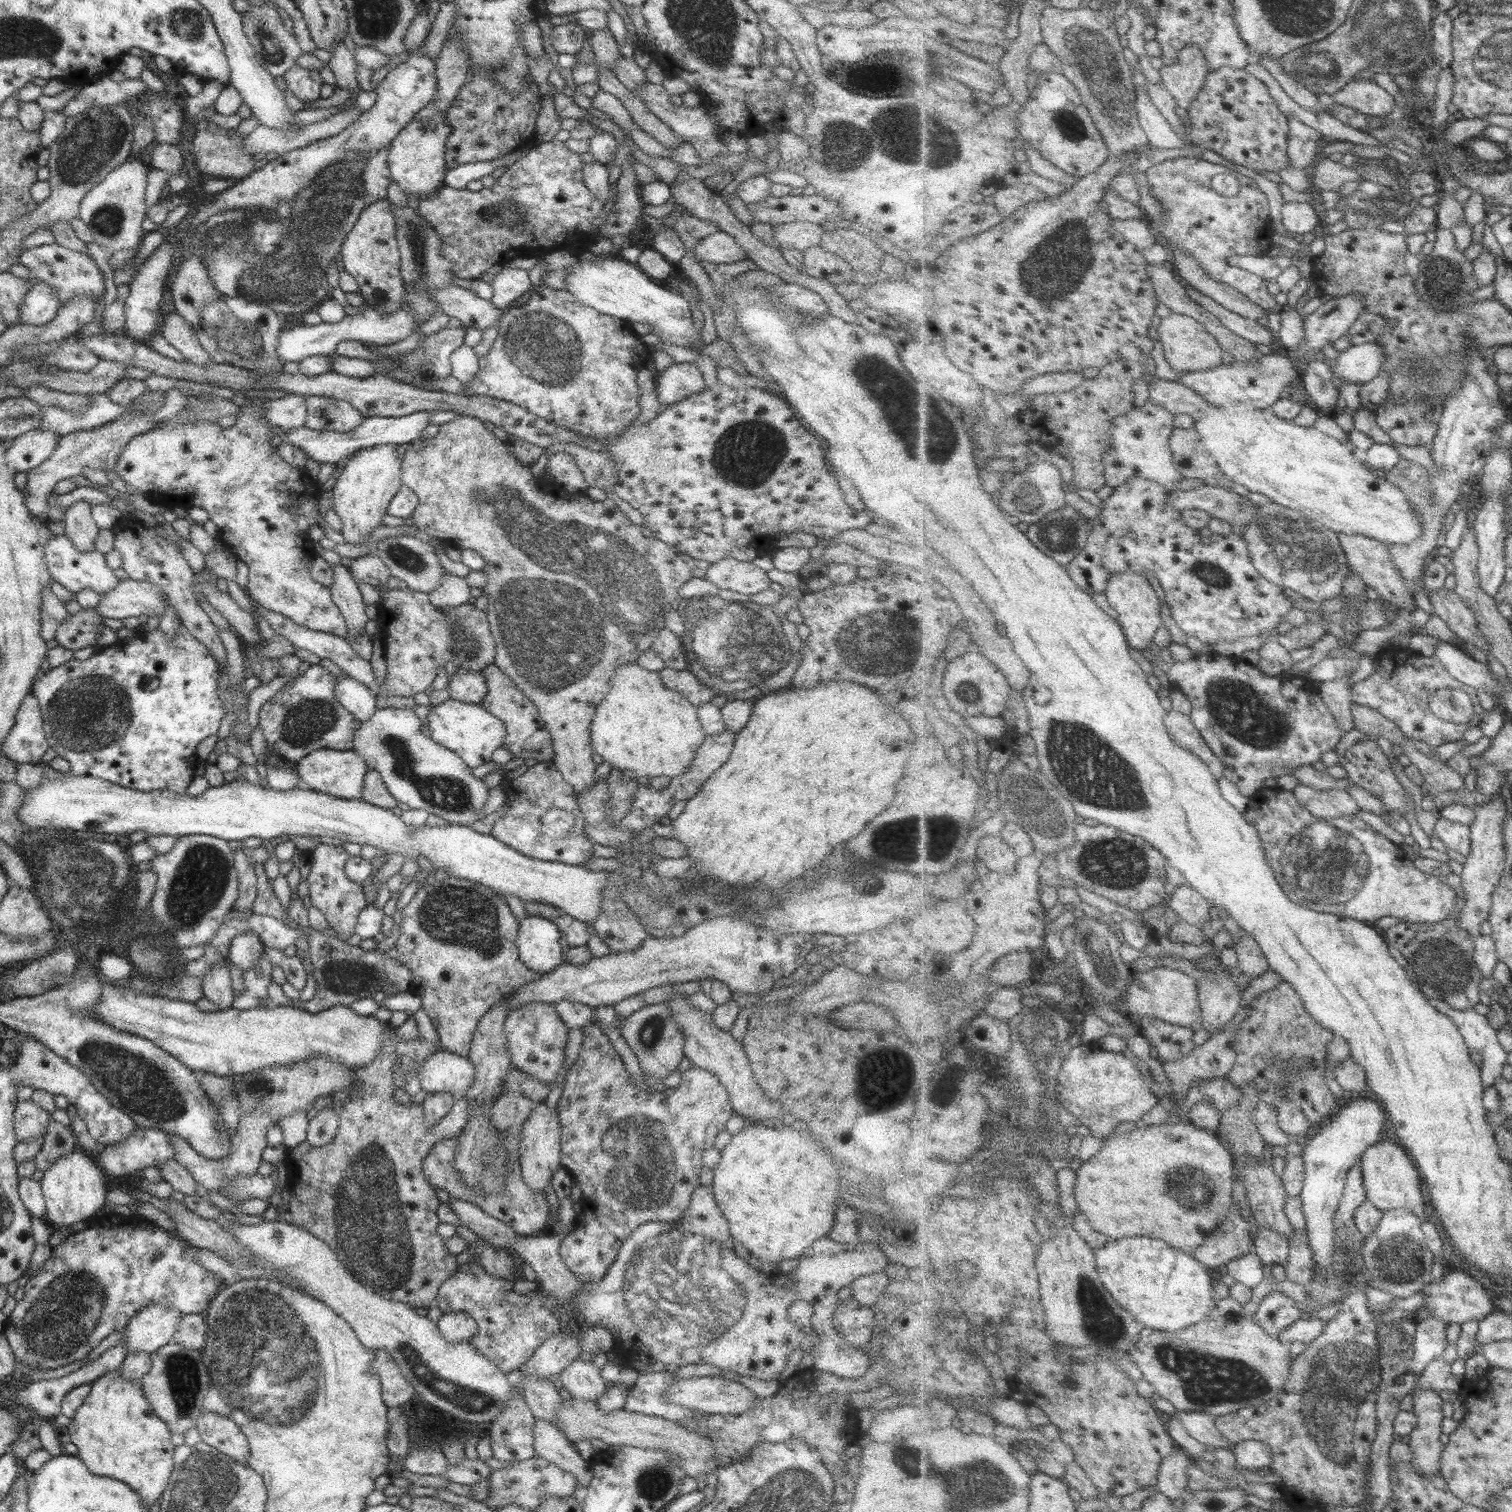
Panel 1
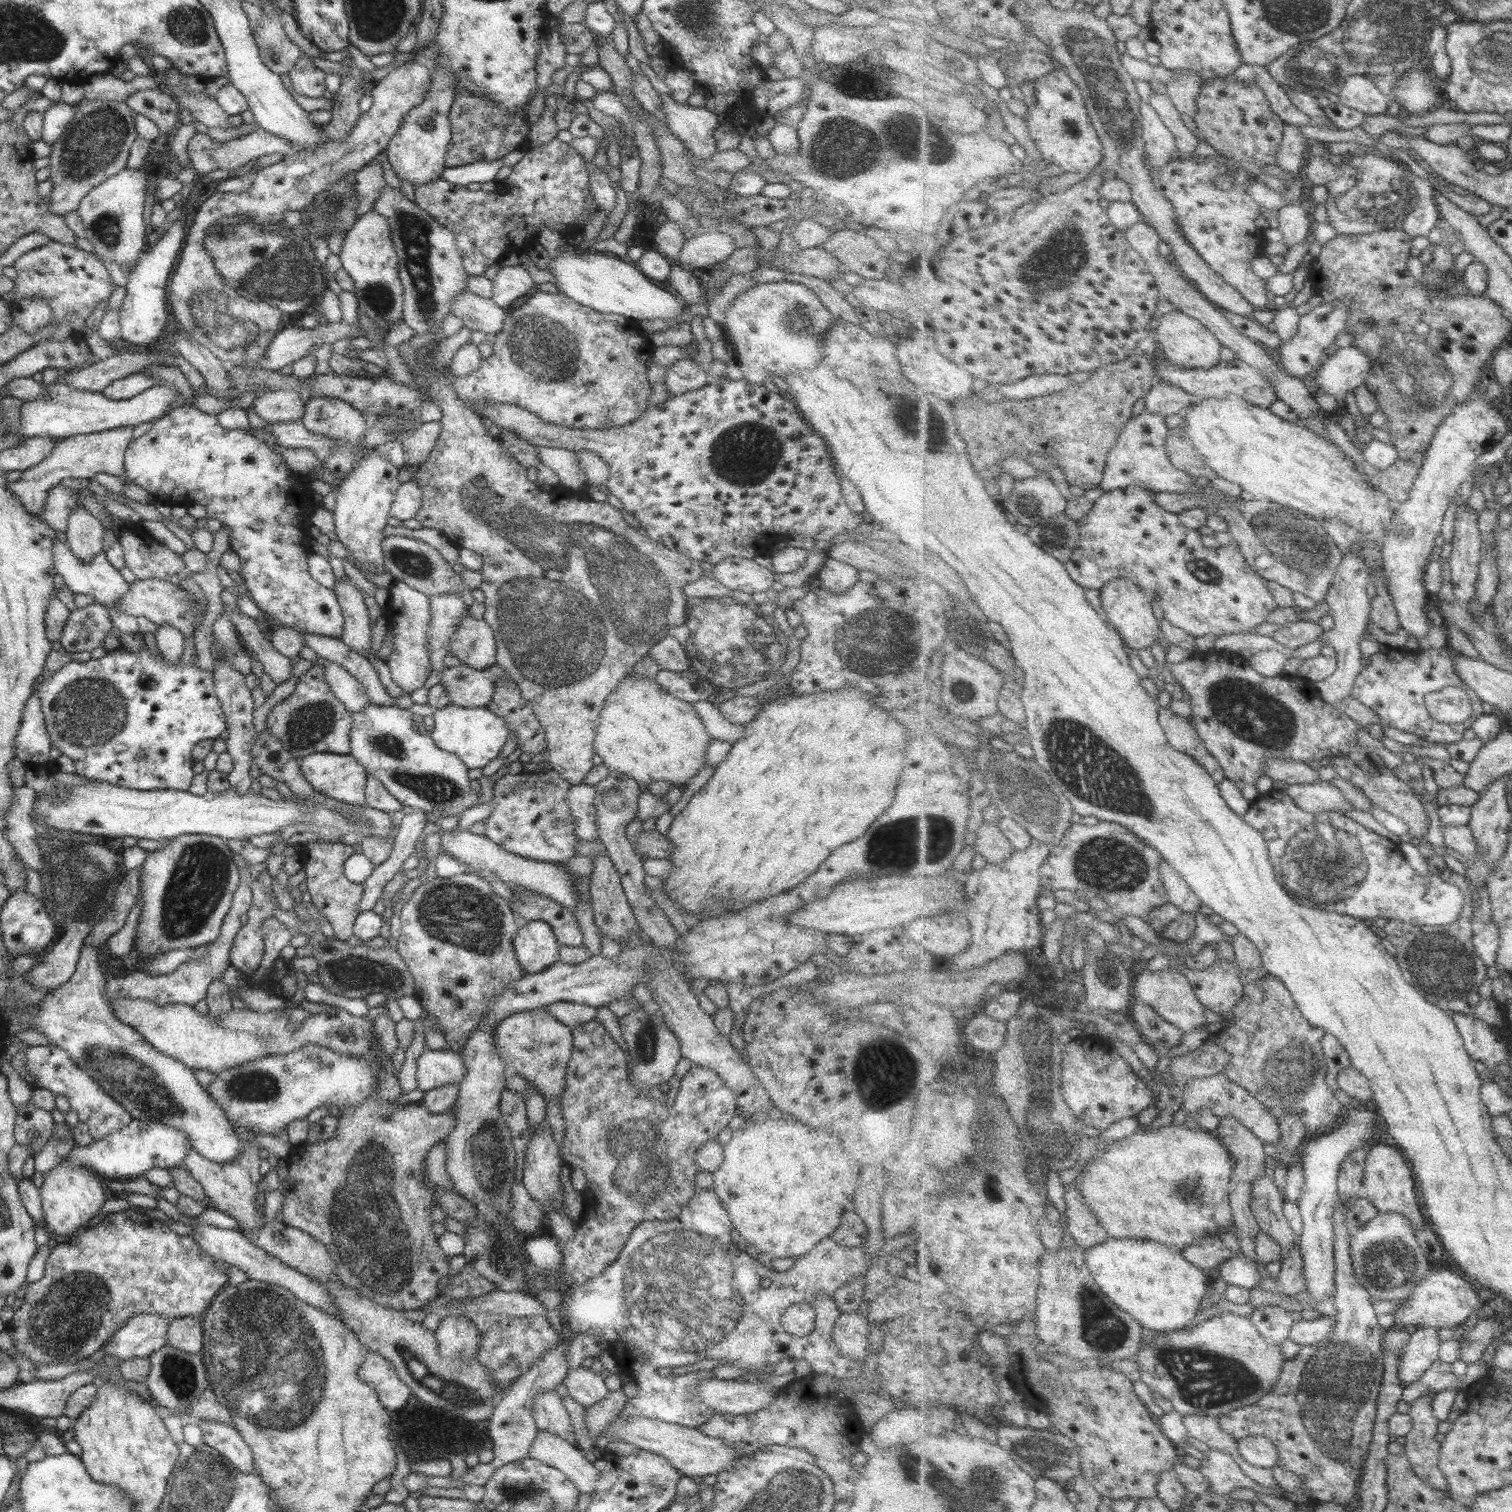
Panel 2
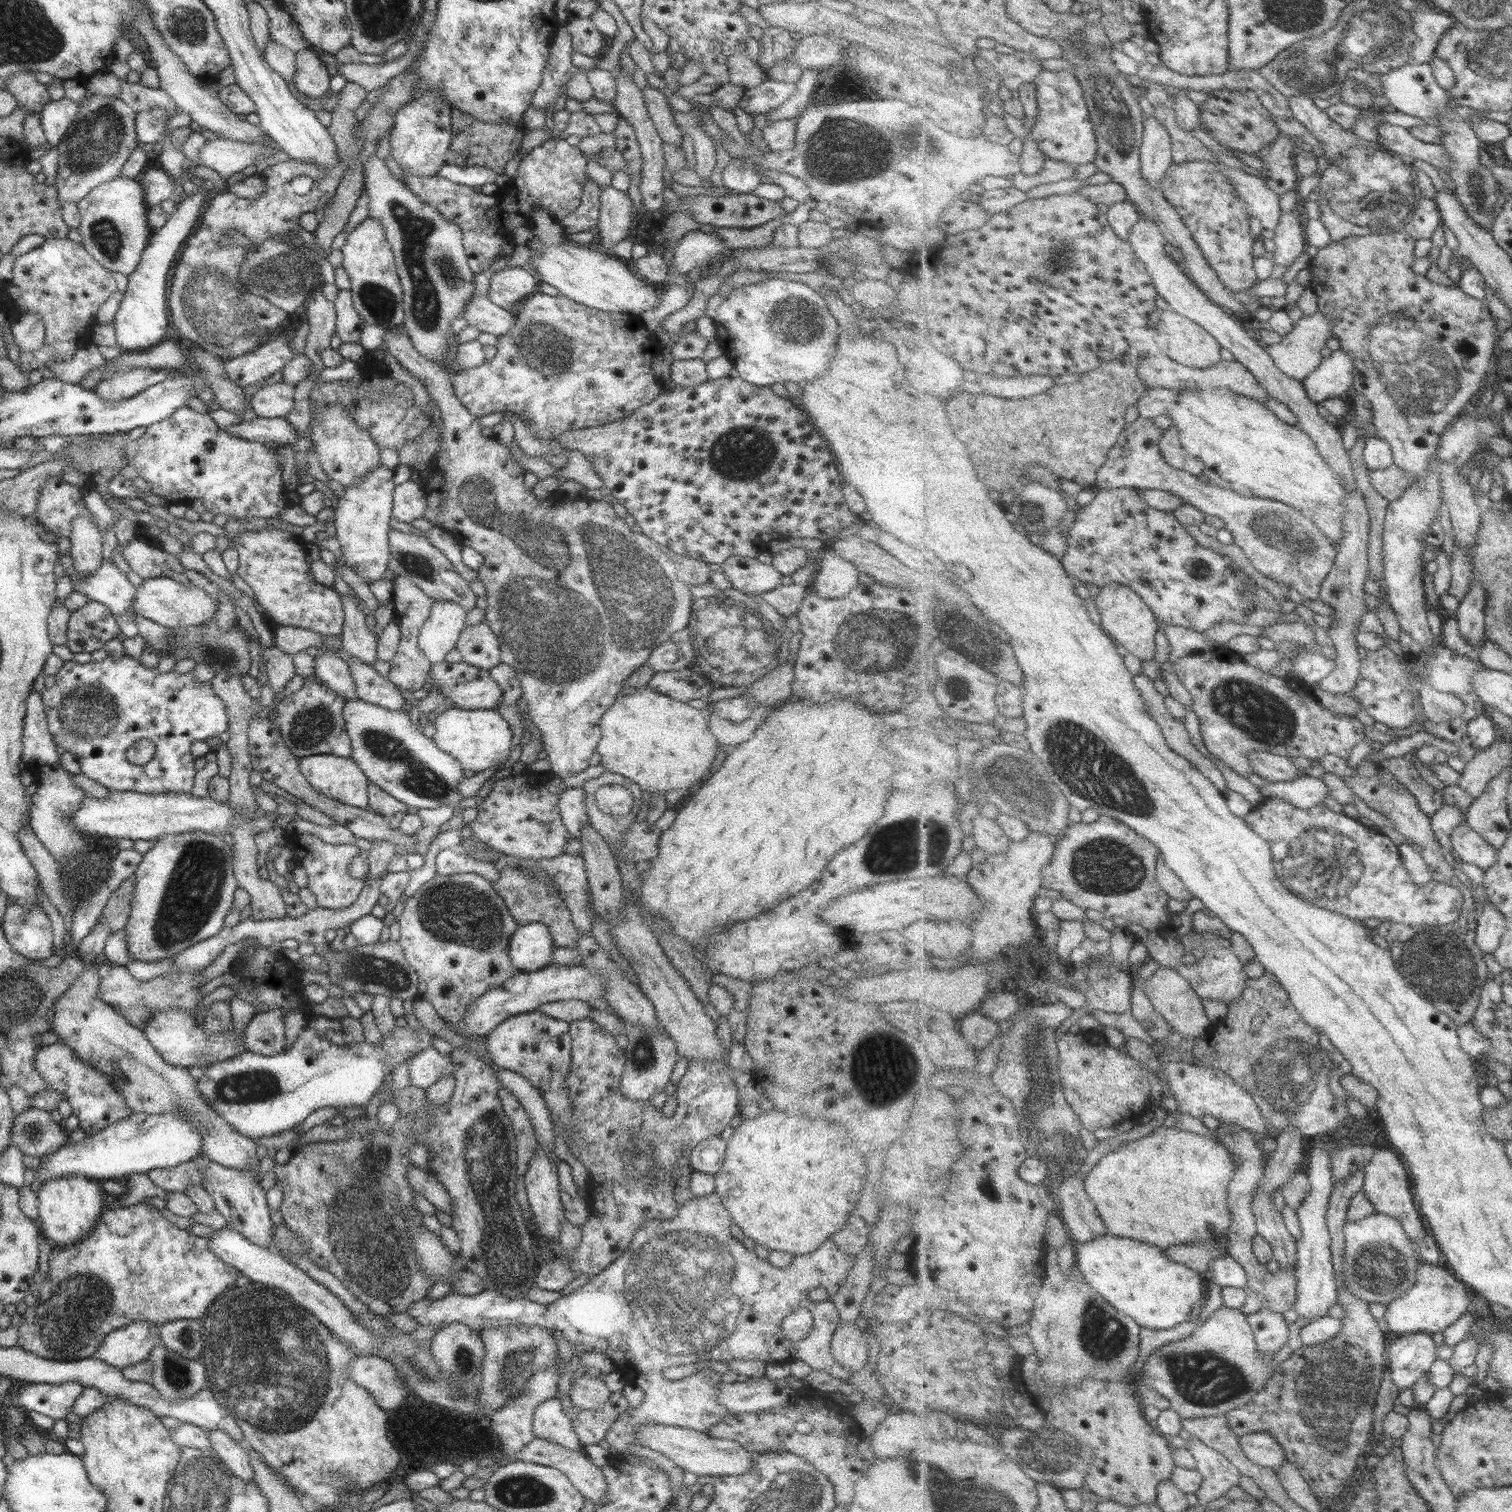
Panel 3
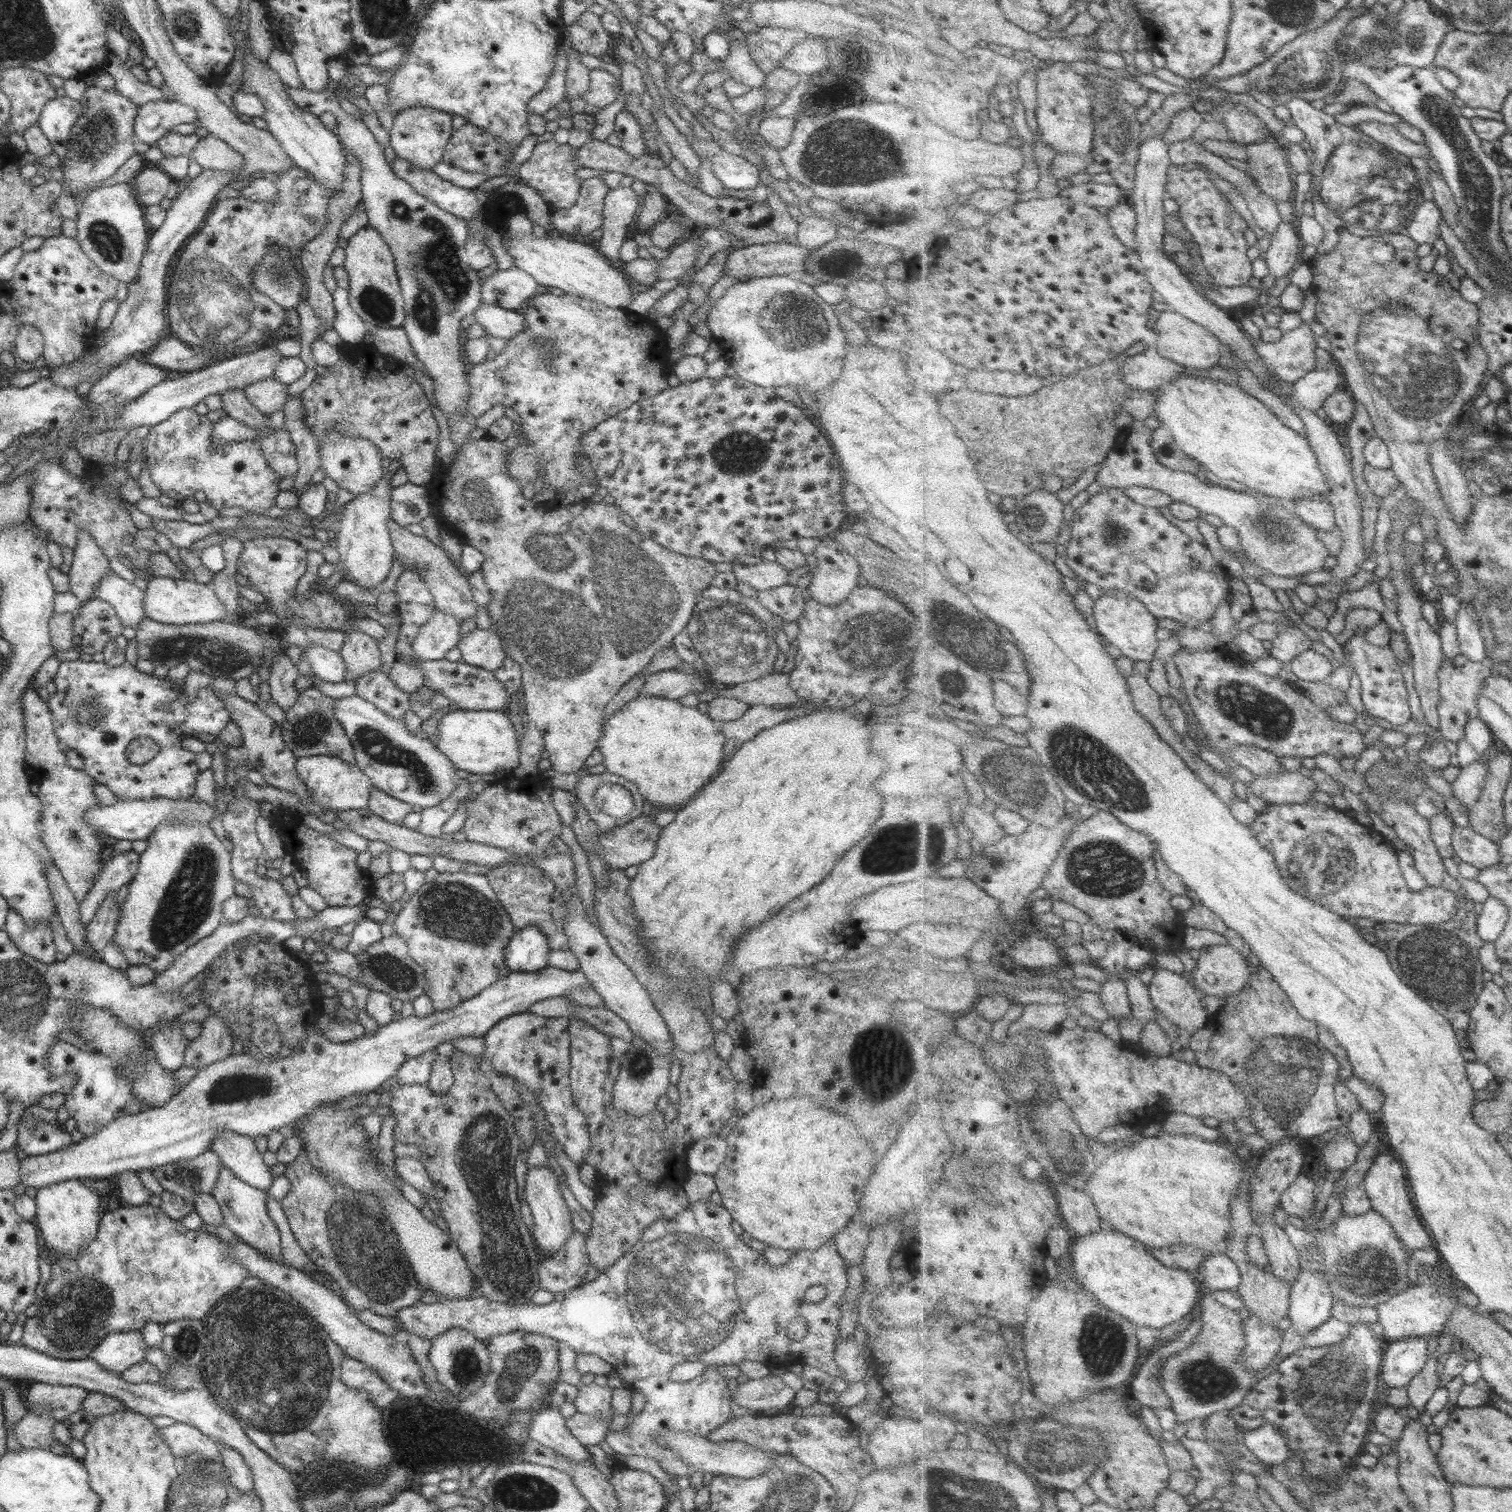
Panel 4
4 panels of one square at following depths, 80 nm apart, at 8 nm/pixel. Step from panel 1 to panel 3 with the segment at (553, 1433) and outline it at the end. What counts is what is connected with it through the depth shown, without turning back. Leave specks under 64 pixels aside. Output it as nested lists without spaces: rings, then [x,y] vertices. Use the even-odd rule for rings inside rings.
[[[535,1438],[526,1444],[514,1462],[530,1462],[557,1469],[582,1493],[584,1498],[589,1498],[596,1506],[603,1503],[607,1484],[605,1476],[592,1464],[590,1458],[581,1452],[572,1452],[562,1448],[560,1444]]]

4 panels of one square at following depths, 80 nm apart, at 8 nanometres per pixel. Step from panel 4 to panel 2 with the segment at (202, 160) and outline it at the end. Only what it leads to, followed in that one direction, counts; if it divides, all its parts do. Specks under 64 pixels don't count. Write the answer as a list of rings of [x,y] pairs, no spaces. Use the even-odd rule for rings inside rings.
[[[258,127],[250,134],[224,142],[211,154],[211,157],[217,162],[220,169],[231,171],[264,154],[276,152],[276,154],[286,156],[296,151],[294,143]]]

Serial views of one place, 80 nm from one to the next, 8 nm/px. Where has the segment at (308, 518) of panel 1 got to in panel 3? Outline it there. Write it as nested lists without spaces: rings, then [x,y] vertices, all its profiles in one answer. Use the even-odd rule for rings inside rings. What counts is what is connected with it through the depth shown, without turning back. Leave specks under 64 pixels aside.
[[[186,405],[177,408],[172,416],[148,427],[142,438],[129,441],[127,446],[126,460],[136,469],[137,480],[148,484],[150,491],[164,498],[169,505],[190,506],[194,500],[201,500],[206,511],[214,517],[224,514],[232,520],[279,518],[282,510],[290,507],[282,501],[288,493],[282,484],[283,468],[278,458],[268,451],[267,444],[234,438],[216,428],[210,415],[196,412]],[[266,525],[256,531],[243,531],[233,540],[233,547],[238,551],[240,558],[237,574],[254,590],[256,605],[273,627],[301,626],[322,636],[341,636],[345,612],[340,594],[334,588],[310,580],[305,545],[305,541],[297,534],[273,525]]]

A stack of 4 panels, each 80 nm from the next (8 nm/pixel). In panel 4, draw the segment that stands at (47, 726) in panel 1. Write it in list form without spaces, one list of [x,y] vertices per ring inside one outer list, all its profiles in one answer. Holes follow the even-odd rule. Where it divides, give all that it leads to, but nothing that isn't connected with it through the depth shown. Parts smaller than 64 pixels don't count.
[[[62,661],[54,681],[56,692],[50,693],[45,703],[50,710],[52,724],[55,725],[56,738],[62,746],[76,750],[82,756],[83,771],[97,784],[108,786],[120,801],[160,798],[180,800],[194,797],[196,777],[201,771],[196,766],[195,753],[181,747],[181,742],[187,736],[198,736],[201,732],[217,736],[231,721],[224,704],[212,689],[200,688],[196,698],[190,699],[186,694],[185,682],[181,687],[173,687],[167,677],[138,671],[128,661],[118,666],[110,666],[106,661]],[[138,736],[149,736],[160,746],[159,753],[142,765],[131,764],[124,753],[130,741]]]

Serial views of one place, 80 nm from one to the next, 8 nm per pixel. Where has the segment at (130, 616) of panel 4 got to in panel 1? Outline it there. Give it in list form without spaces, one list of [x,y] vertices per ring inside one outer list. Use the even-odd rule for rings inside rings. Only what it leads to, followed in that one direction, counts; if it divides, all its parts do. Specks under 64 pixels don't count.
[[[66,534],[54,535],[44,547],[43,557],[46,560],[46,565],[48,565],[48,573],[52,577],[52,582],[58,582],[58,584],[61,584],[73,593],[77,593],[85,588],[91,588],[102,596],[120,582],[114,575],[113,570],[108,568],[102,553],[97,550],[80,552]]]

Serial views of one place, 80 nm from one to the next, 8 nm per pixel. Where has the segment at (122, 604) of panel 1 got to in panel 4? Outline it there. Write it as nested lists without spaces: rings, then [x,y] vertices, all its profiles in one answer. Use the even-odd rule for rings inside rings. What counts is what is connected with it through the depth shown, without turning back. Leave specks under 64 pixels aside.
[[[153,577],[148,581],[143,596],[143,611],[146,617],[160,624],[176,626],[222,621],[226,614],[225,605],[210,585],[170,577]]]

